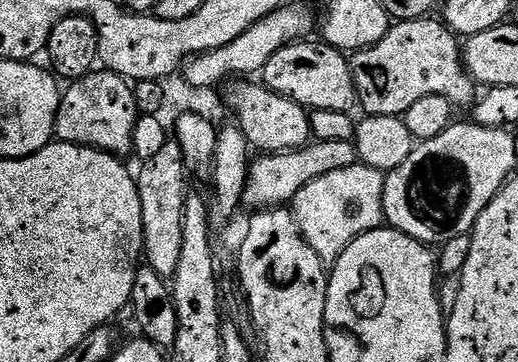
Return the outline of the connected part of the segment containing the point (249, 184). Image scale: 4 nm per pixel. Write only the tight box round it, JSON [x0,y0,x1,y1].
[244,140,358,210]

